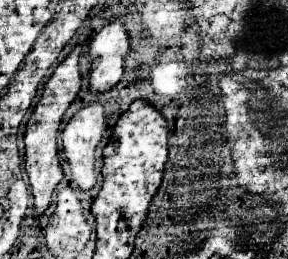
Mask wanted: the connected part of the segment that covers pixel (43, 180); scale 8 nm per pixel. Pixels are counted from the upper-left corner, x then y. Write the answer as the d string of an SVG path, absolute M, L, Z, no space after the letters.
M74 45L74 49L70 51L70 55L56 67L54 75L48 79L48 83L44 85L42 97L30 117L30 123L26 125L26 133L24 133L24 141L26 141L26 153L24 153L24 165L26 165L26 173L30 177L30 185L32 185L32 195L34 195L34 215L42 215L46 211L46 207L50 205L52 193L56 189L56 185L62 181L62 163L58 157L58 149L56 149L56 133L62 121L64 111L68 109L68 105L76 99L80 85L82 85L82 75L80 75L80 55L82 55L82 45Z

